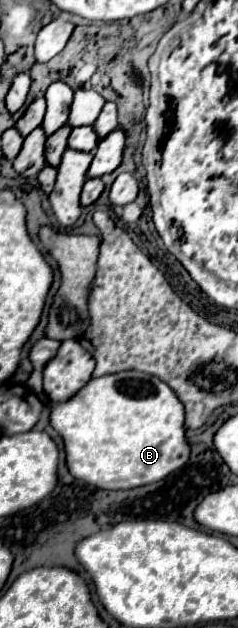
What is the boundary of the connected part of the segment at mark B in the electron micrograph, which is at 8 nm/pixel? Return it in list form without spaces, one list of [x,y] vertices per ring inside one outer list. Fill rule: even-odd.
[[[124,370],[88,380],[88,384],[66,402],[50,402],[50,426],[64,440],[68,472],[76,480],[106,490],[126,490],[158,482],[170,472],[182,468],[190,456],[190,448],[184,438],[182,402],[160,378],[144,372]]]

